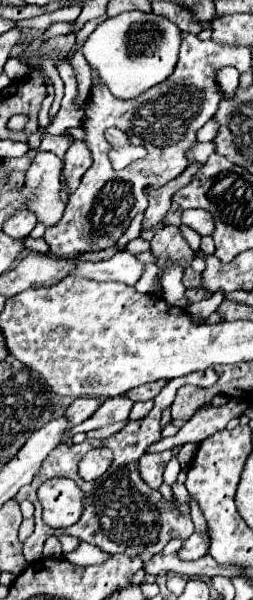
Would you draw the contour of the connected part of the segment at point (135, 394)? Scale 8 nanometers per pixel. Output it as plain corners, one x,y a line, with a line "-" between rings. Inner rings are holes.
155,381
155,383
149,383
149,385
141,385
137,389
131,389
129,393
125,393
125,397
129,397
131,401
149,401
149,399
155,399
155,395
163,389
167,381

